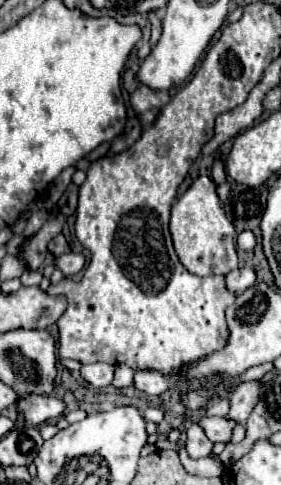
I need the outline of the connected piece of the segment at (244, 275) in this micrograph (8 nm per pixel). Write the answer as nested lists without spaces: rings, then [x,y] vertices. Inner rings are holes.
[[[242,267],[242,269],[236,269],[236,271],[226,275],[226,289],[234,295],[244,293],[254,283],[256,283],[256,273],[250,267]]]

